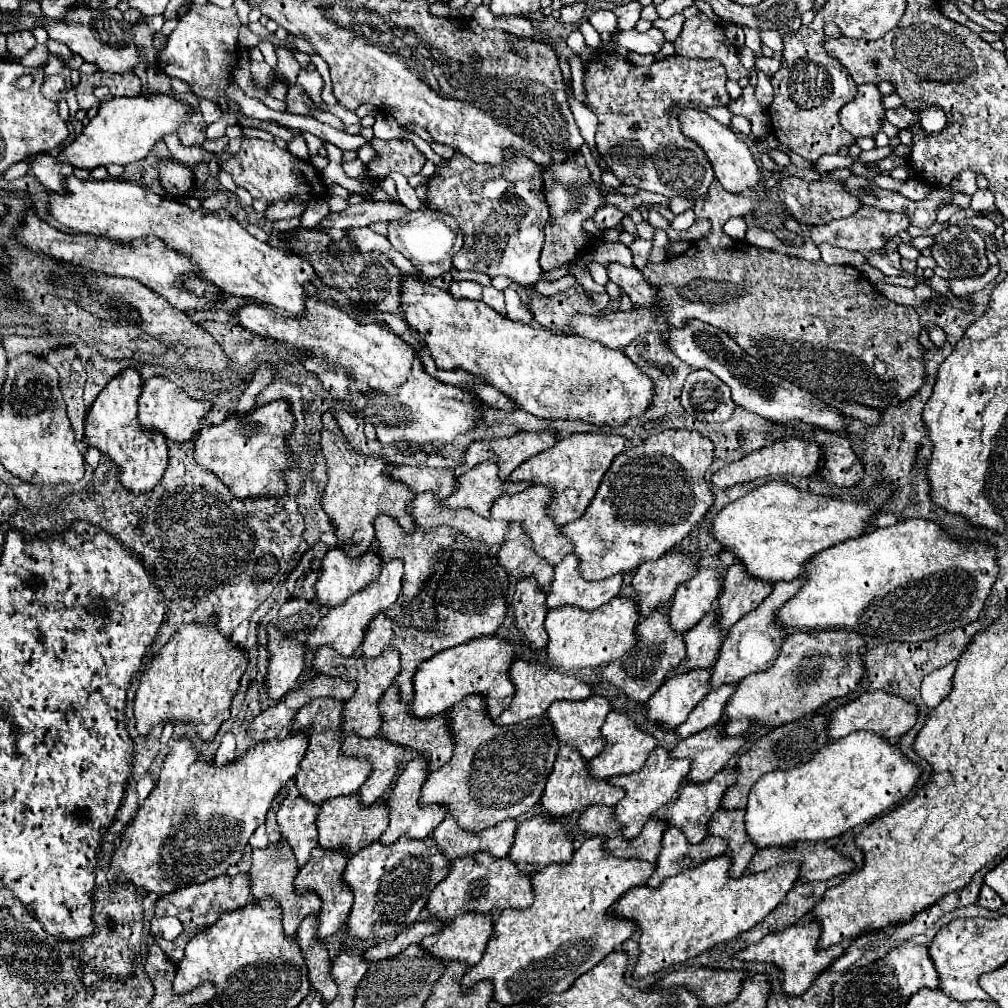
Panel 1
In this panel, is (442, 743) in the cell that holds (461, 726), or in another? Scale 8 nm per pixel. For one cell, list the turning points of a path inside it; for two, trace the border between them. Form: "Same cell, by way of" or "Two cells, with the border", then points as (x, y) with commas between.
Two cells, with the border (429, 772), (437, 771), (453, 757), (454, 740), (450, 729), (451, 719), (448, 717), (447, 712)

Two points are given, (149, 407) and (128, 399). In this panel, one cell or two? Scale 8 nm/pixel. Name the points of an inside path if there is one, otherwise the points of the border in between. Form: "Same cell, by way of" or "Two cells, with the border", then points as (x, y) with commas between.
Two cells, with the border (145, 382), (138, 399), (139, 424), (143, 425), (143, 428), (147, 428), (148, 431), (163, 433), (168, 443)

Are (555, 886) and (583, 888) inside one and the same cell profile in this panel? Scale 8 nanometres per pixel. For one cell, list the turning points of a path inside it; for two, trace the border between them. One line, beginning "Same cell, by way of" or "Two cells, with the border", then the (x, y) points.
Same cell, by way of (568, 892)

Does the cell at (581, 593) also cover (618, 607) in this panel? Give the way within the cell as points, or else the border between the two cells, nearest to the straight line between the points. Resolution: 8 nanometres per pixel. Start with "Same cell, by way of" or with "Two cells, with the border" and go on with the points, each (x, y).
Two cells, with the border (548, 608), (558, 608), (560, 605), (575, 605), (586, 611), (593, 611), (621, 594)

